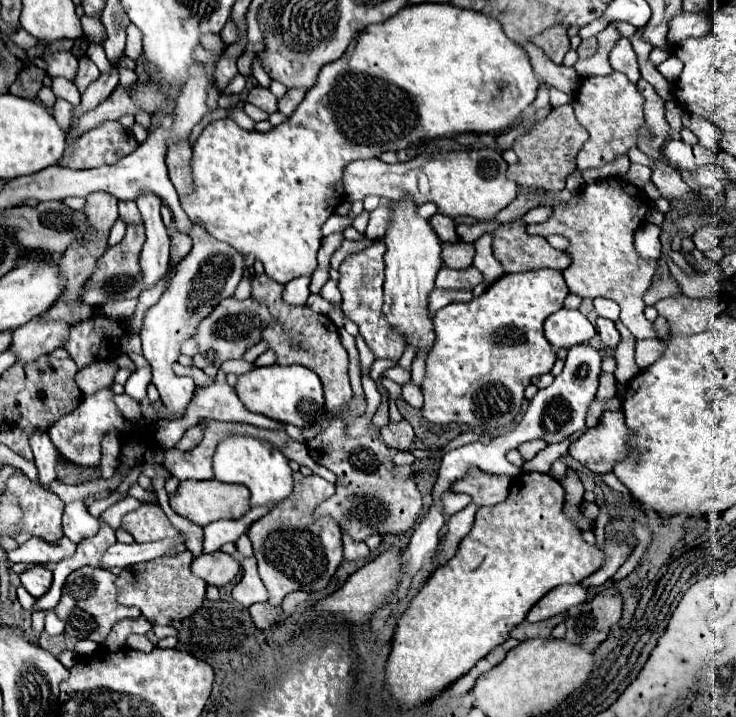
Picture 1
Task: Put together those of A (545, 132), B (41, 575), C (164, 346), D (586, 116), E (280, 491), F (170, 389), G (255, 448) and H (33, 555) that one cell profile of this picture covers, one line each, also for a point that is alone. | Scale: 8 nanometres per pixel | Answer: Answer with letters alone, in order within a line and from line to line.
A
B
C F
D
E G
H

